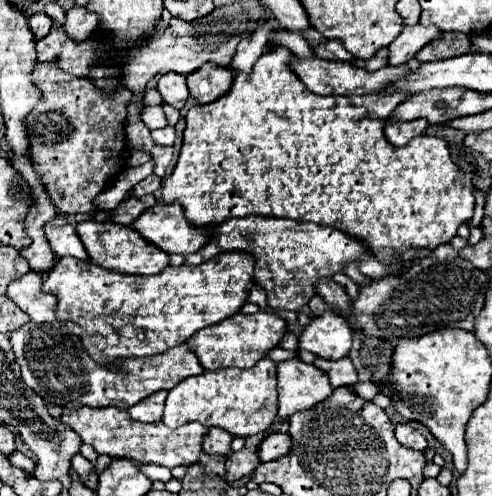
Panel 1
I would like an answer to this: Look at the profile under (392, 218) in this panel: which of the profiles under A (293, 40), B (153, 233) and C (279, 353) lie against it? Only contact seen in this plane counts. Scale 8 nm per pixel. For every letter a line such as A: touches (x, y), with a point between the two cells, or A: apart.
A: touches (285, 47)
B: touches (182, 207)
C: apart

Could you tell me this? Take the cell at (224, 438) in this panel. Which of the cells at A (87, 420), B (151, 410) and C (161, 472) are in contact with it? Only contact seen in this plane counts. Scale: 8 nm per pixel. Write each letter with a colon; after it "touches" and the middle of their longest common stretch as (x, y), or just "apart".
A: touches (203, 441)
B: apart
C: apart

